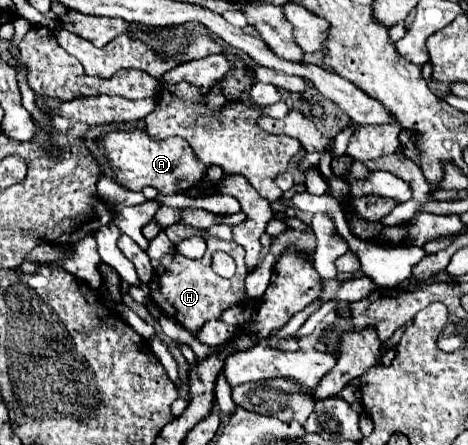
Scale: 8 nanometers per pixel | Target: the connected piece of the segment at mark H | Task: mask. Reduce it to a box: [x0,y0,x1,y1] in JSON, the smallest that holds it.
[149,224,257,334]

